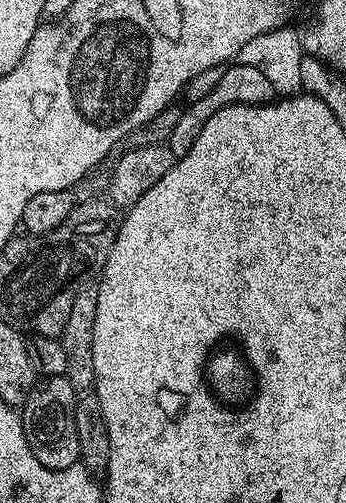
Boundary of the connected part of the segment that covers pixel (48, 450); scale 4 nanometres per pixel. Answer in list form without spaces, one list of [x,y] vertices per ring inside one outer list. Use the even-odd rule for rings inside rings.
[[[47,375],[38,378],[33,384],[25,406],[20,408],[21,424],[35,453],[35,461],[52,471],[65,471],[68,467],[78,466],[79,433],[75,433],[75,405],[79,392],[64,375]]]

